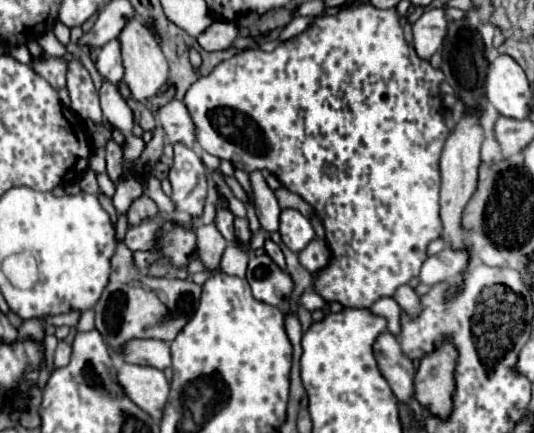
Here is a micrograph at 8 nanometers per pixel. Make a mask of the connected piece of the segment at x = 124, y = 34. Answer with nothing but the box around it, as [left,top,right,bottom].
[119,17,169,101]

